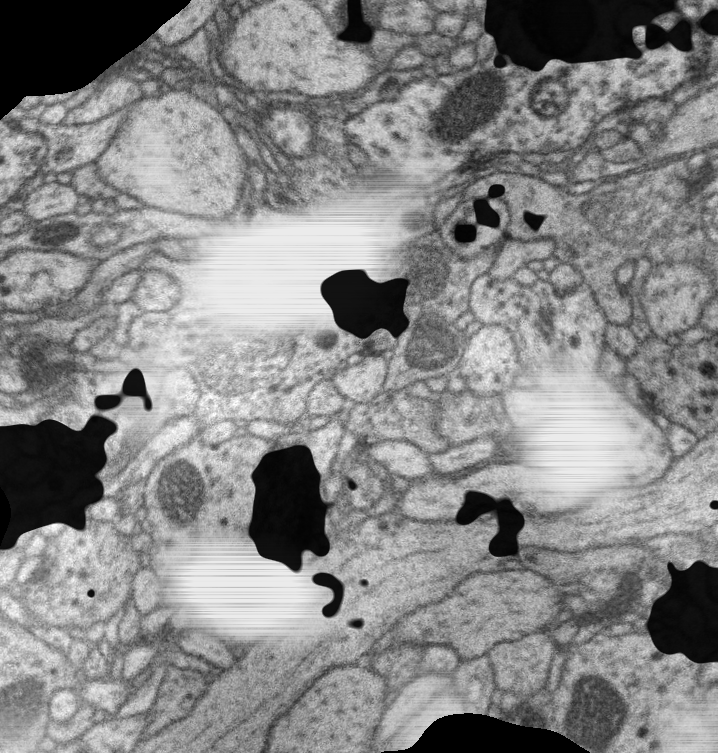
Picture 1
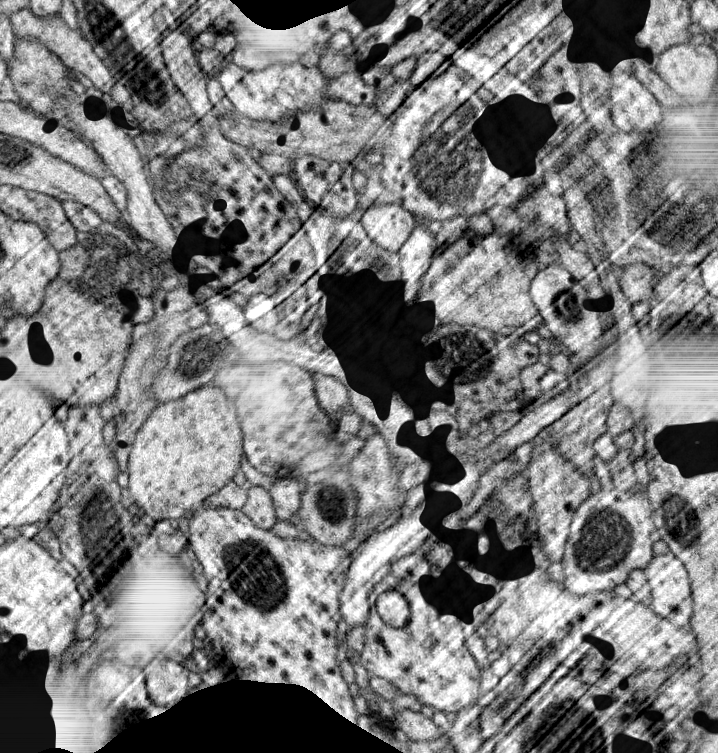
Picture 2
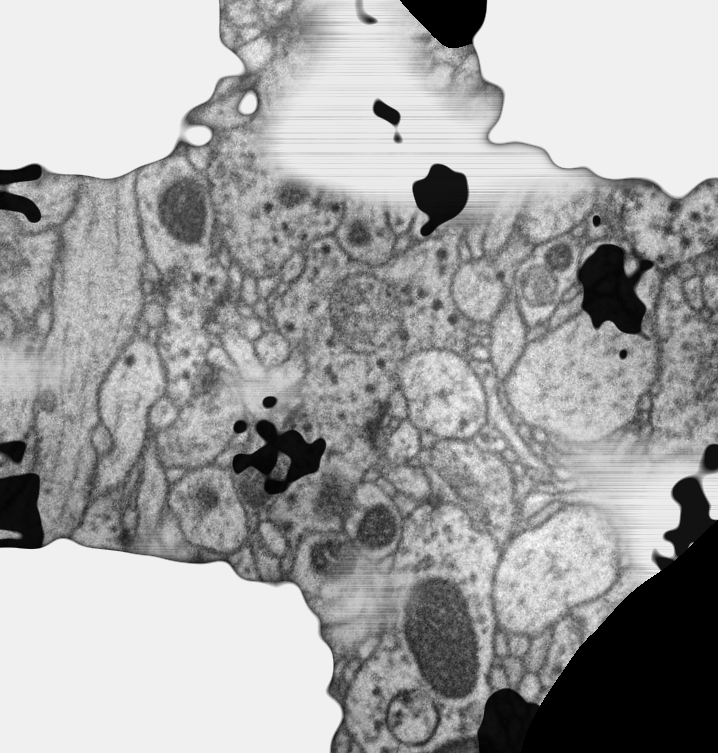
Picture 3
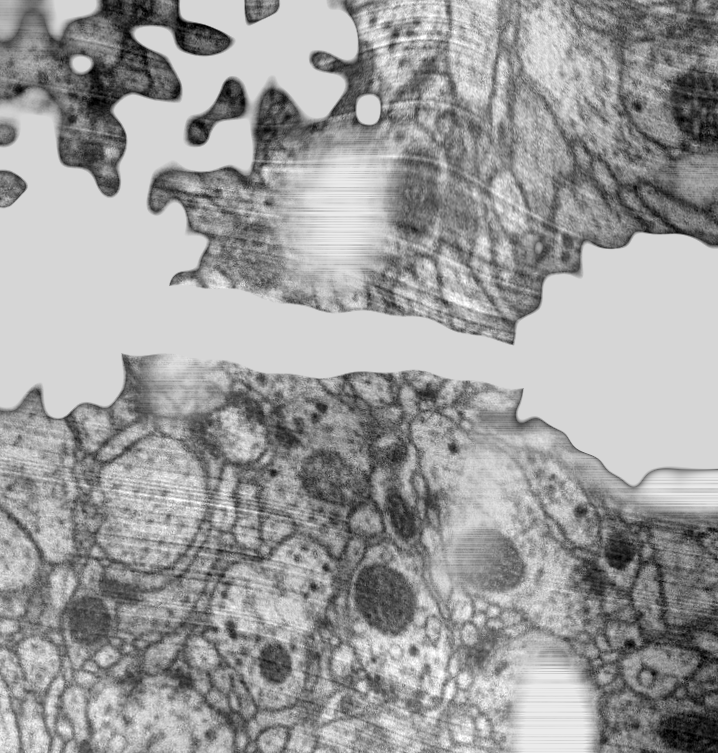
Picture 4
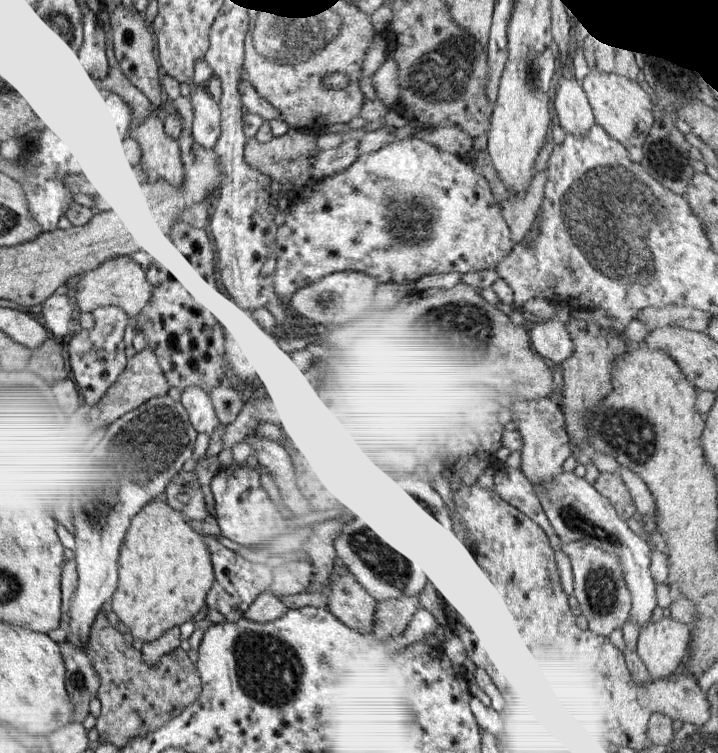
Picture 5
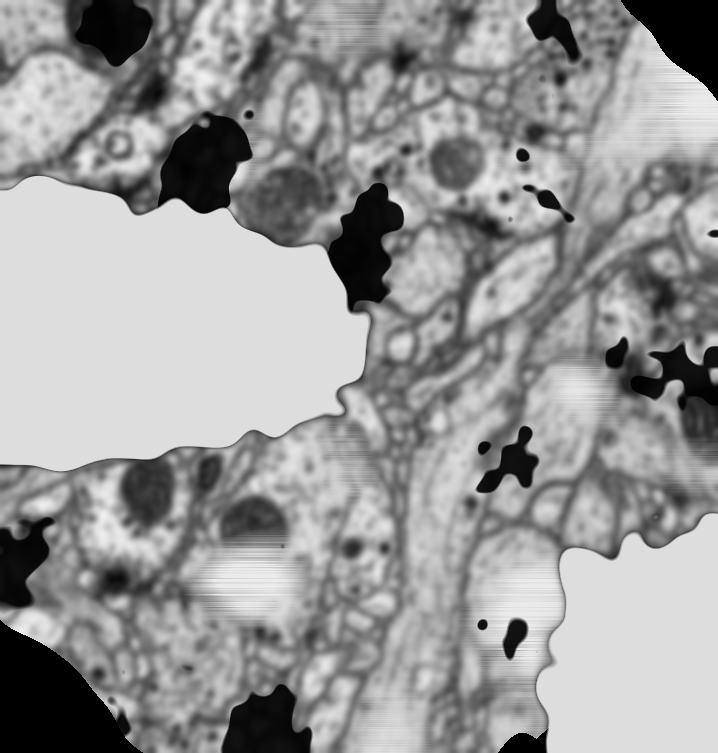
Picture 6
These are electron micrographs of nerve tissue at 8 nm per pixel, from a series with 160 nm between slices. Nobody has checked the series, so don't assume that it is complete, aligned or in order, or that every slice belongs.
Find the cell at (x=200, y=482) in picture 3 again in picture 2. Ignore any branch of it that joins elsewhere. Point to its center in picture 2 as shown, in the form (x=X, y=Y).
(x=390, y=227)

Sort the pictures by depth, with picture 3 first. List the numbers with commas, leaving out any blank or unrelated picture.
3, 1, 6, 4, 5, 2

